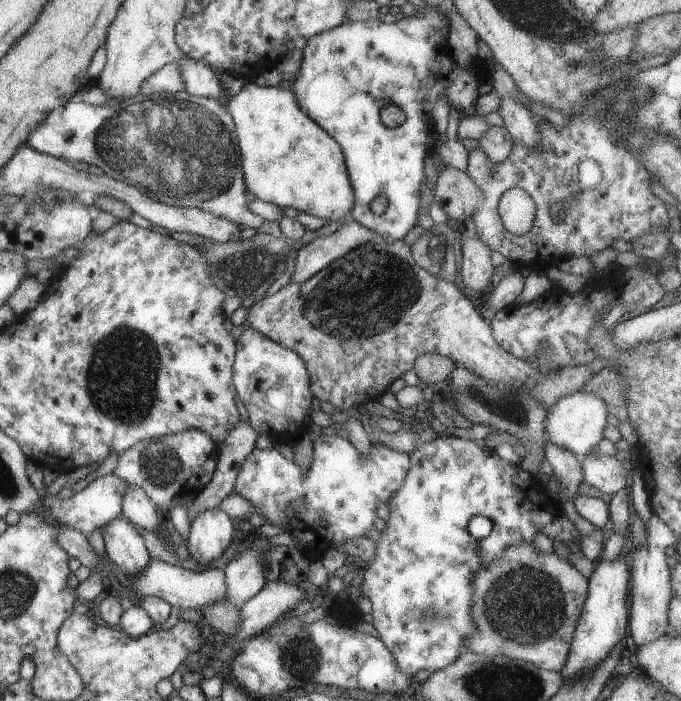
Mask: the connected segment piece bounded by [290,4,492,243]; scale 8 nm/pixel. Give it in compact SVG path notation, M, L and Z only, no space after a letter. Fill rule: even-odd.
M425 5L422 9L417 9L419 14L416 16L406 16L399 20L383 17L382 19L370 20L367 22L361 21L347 21L345 20L340 25L336 27L321 31L320 33L314 34L307 39L305 46L301 49L302 57L300 60L299 68L295 74L295 80L291 81L291 92L296 96L297 104L299 108L313 121L316 122L339 146L341 147L344 163L346 166L346 171L348 174L349 182L351 183L351 188L354 196L354 201L352 204L352 209L350 212L350 218L356 220L357 223L361 224L365 228L372 230L375 234L379 236L380 239L390 242L395 242L396 240L402 239L409 229L417 224L418 218L418 200L420 184L423 180L423 158L431 154L436 149L438 144L438 139L436 135L433 134L433 123L430 113L430 107L435 104L436 98L439 96L445 96L448 100L449 106L457 108L459 113L465 113L466 116L471 116L475 112L475 100L479 95L479 89L477 88L481 83L482 79L485 79L489 72L492 71L491 64L471 63L468 67L463 68L457 65L453 58L451 57L449 45L447 44L447 34L448 34L448 23L449 20L441 9L435 5ZM389 101L391 104L396 104L401 108L401 110L406 114L405 120L396 126L395 128L389 128L385 126L381 119L379 118L379 110L381 110L382 104L387 104ZM377 196L385 196L387 198L387 207L385 211L379 215L371 213L369 209L369 204Z

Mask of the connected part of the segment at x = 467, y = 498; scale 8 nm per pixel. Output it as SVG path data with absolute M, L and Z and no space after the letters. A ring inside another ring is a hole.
M438 436L435 440L418 443L418 446L408 454L408 457L410 465L402 483L386 500L389 516L384 520L384 527L380 530L379 537L374 542L375 552L373 558L367 563L367 568L365 567L364 572L360 575L360 590L363 596L367 596L371 603L370 622L373 628L377 630L379 634L378 638L383 641L388 652L393 655L399 670L406 677L411 677L412 674L421 670L421 668L431 672L445 668L448 664L451 664L461 652L464 652L462 649L464 648L465 637L476 631L476 626L471 616L472 580L480 568L483 568L492 560L495 560L509 545L518 545L521 543L531 545L532 538L537 532L543 533L551 540L559 540L565 544L572 544L573 542L579 544L581 535L575 529L573 522L565 516L561 505L553 504L553 502L548 499L547 490L539 479L533 479L532 476L528 472L525 472L519 465L511 464L499 458L495 451L488 453L483 450L483 446L479 447L473 440L470 441L451 436ZM473 516L485 516L487 520L490 520L492 527L487 536L481 539L475 539L469 535L467 522L469 522L469 519L473 518Z

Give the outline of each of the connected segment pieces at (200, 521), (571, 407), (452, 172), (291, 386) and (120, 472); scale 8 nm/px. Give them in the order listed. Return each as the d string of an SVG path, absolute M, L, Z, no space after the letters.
M223 505L200 512L190 523L188 555L201 566L208 565L233 542L235 528L235 521L223 513Z
M577 391L561 397L546 412L544 440L556 444L556 447L563 447L577 456L585 455L601 440L601 432L607 424L605 421L607 414L605 401L592 392Z
M443 166L432 190L435 202L448 218L462 222L475 212L480 200L479 187L465 172Z
M249 326L244 327L234 343L236 351L231 380L248 412L247 422L257 434L279 436L279 442L283 443L295 442L309 429L303 418L310 416L312 411L312 392L304 360L296 352L273 342Z
M190 428L174 435L163 435L151 440L140 440L118 454L116 467L112 470L113 475L124 480L129 485L138 486L159 510L167 510L166 504L176 495L195 493L205 488L212 477L218 457L218 448L211 437L202 430Z

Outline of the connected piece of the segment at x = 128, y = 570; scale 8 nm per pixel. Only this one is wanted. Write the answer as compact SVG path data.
M121 514L102 526L107 558L128 576L140 573L151 560L136 526Z

